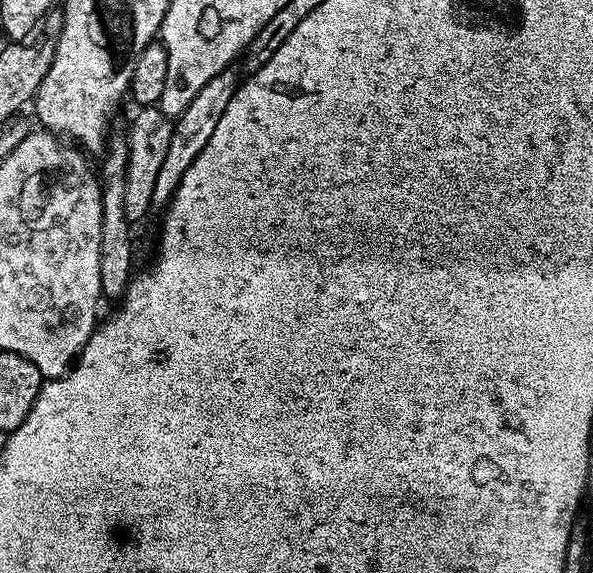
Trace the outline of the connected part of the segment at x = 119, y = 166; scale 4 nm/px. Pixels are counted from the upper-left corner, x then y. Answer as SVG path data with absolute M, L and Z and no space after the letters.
M112 134L105 143L105 154L103 159L103 175L101 171L101 186L103 188L103 204L101 205L101 289L102 298L122 300L127 287L131 284L133 270L131 266L135 263L135 243L131 240L133 225L125 217L125 177L127 176L127 166L129 165L129 145L126 134Z

